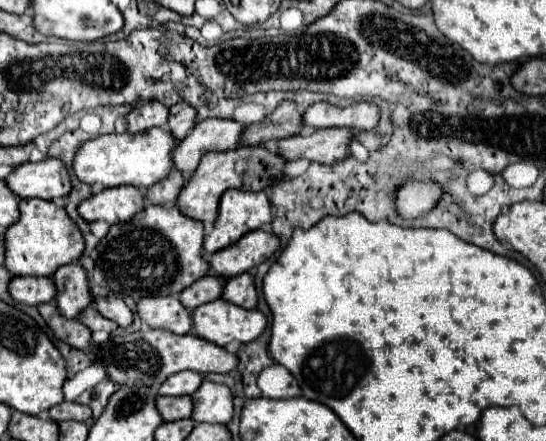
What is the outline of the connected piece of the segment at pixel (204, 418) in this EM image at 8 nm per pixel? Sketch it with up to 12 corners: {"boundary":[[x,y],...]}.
{"boundary":[[204,381],[192,395],[196,423],[228,423],[230,389]]}

